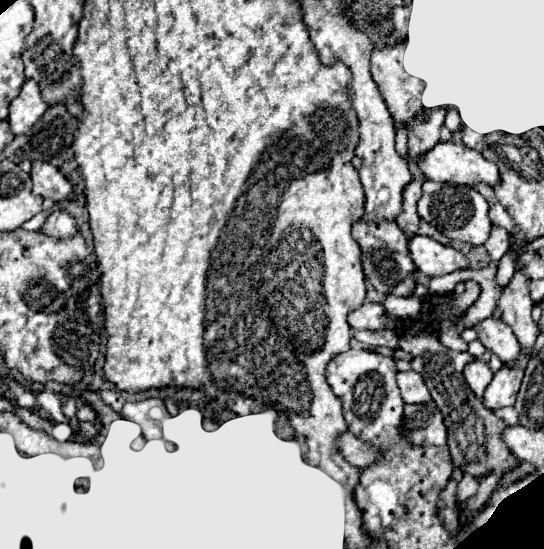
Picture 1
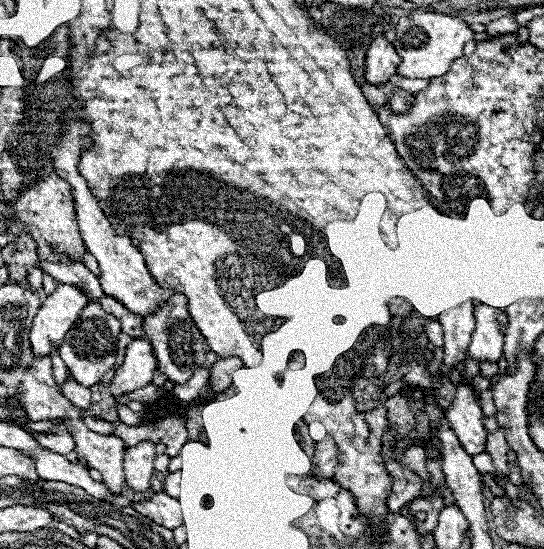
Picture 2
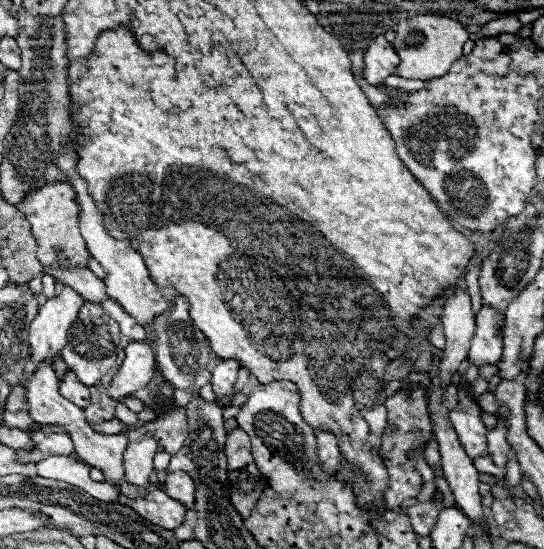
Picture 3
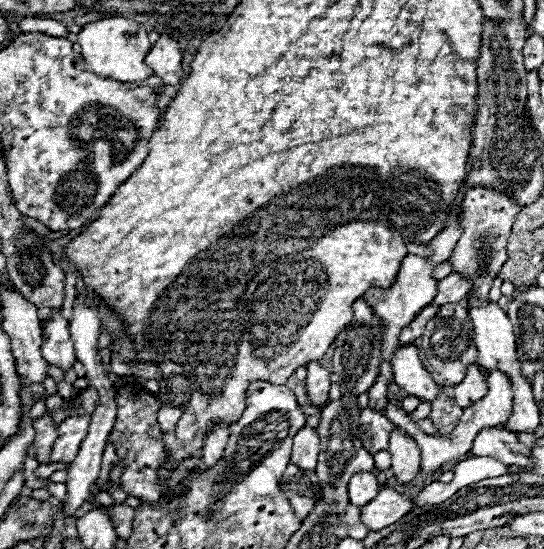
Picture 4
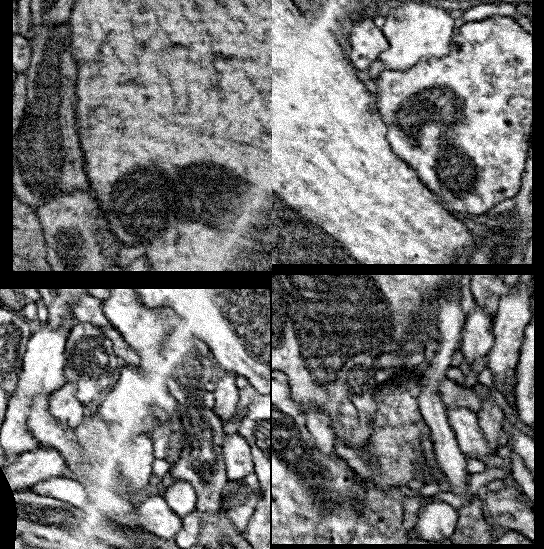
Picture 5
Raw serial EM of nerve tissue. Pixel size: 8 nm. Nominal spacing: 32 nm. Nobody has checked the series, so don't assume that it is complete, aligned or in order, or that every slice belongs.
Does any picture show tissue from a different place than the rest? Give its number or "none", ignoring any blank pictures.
none

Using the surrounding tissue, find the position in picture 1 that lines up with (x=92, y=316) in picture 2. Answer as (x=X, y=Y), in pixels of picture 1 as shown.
(x=435, y=190)

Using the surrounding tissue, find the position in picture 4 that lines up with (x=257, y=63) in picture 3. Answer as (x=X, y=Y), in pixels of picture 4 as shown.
(x=286, y=63)

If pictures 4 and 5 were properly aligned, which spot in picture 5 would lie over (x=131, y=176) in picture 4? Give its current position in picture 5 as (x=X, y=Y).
(x=402, y=160)

